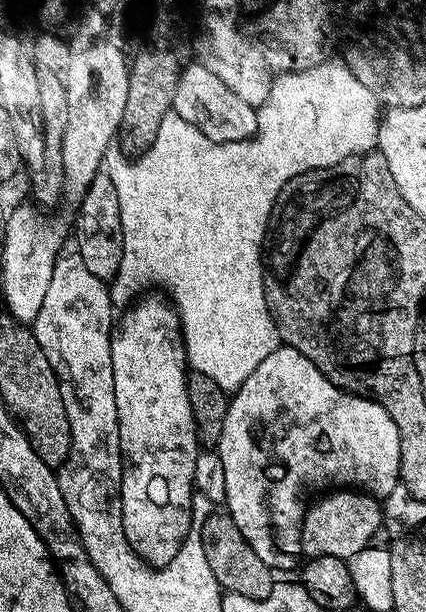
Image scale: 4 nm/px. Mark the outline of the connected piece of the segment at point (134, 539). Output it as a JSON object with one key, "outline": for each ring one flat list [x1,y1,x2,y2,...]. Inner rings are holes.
{"outline":[[141,297,135,304,129,305,124,315,119,315,118,325,112,332,112,367,114,368,114,408,118,412,118,432,120,433,120,453,124,460,124,475,122,476,122,488,120,499,122,500,122,528,126,532,126,540,130,548,148,566,157,568,170,564,174,556,178,556,185,549,188,542,188,533,194,513,194,485,195,462,198,455,198,443,196,440,196,421,190,408,190,396,188,395,188,376,190,367,188,353,184,351,184,332,180,328,180,317,176,315,176,308,171,301,160,298]]}

